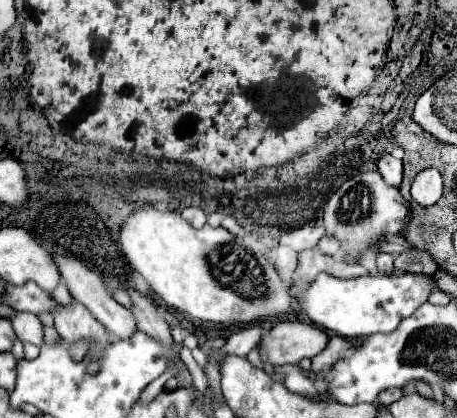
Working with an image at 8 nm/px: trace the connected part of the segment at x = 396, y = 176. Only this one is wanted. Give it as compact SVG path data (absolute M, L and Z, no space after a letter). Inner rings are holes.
M382 155L378 159L378 171L382 173L388 185L398 187L402 183L402 161L400 159L394 159L392 155Z

